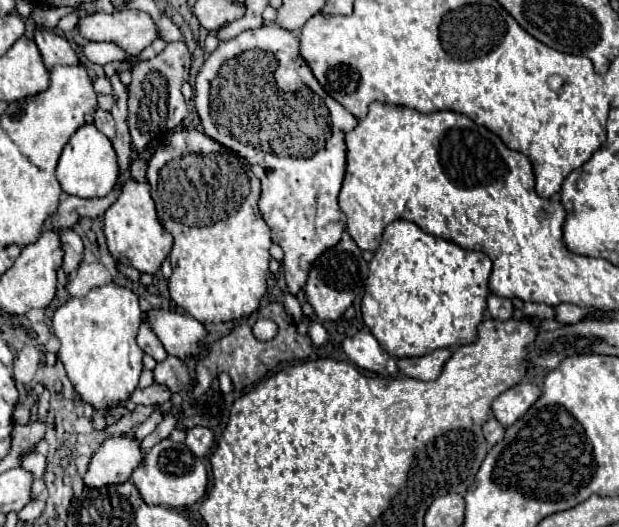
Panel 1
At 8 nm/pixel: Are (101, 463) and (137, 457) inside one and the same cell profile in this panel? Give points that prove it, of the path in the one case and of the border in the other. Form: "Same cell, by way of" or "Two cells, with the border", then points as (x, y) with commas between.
Same cell, by way of (119, 456)

